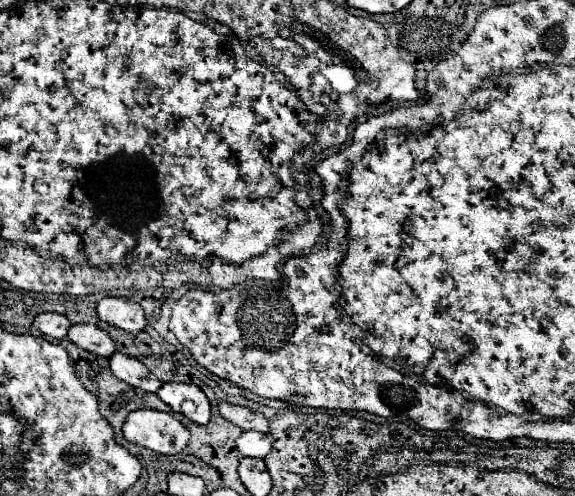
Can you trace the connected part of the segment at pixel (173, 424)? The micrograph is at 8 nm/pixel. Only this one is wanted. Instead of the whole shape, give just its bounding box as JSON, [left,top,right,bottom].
[122,409,190,455]

